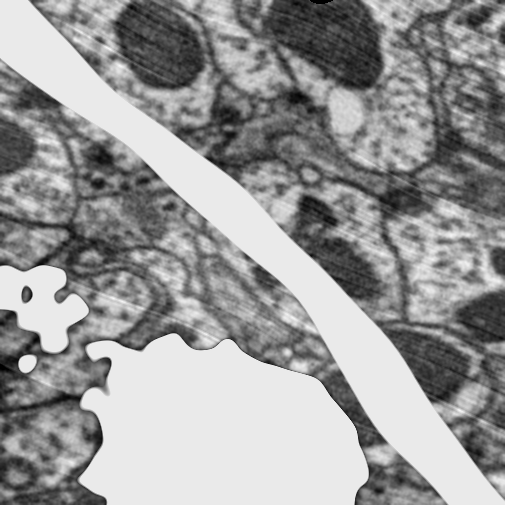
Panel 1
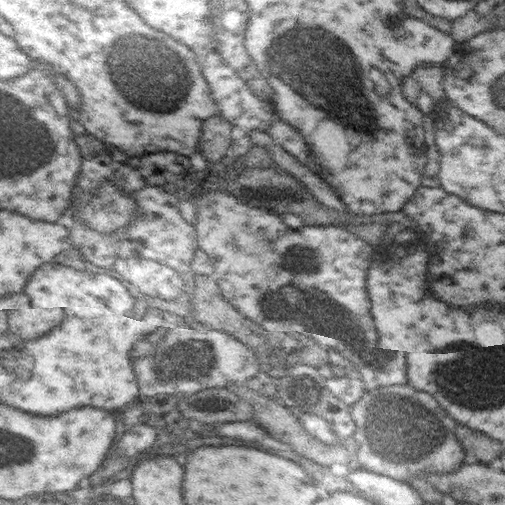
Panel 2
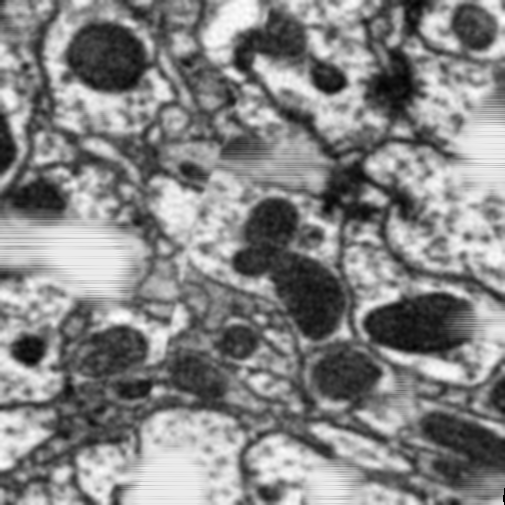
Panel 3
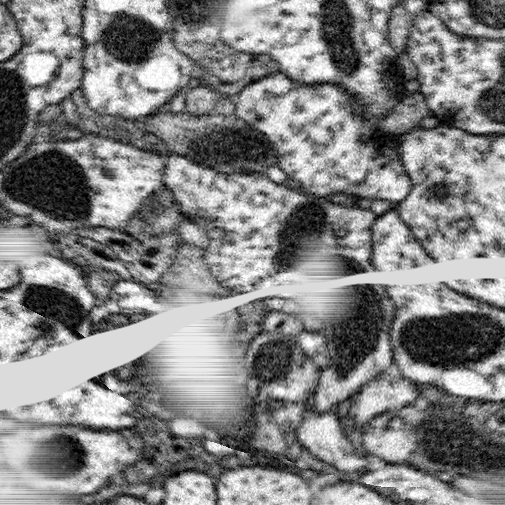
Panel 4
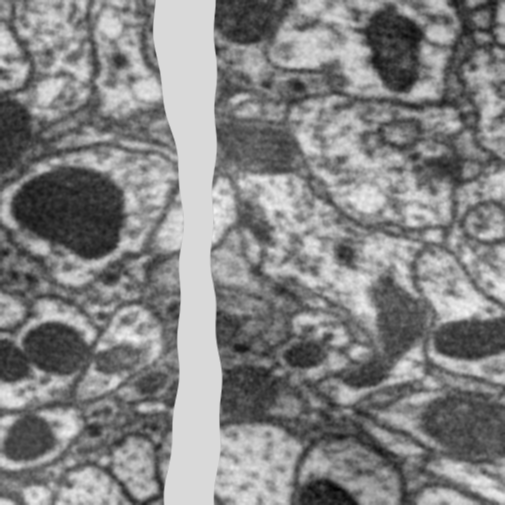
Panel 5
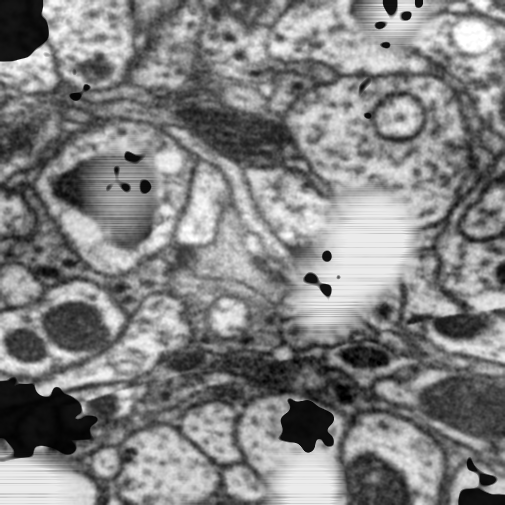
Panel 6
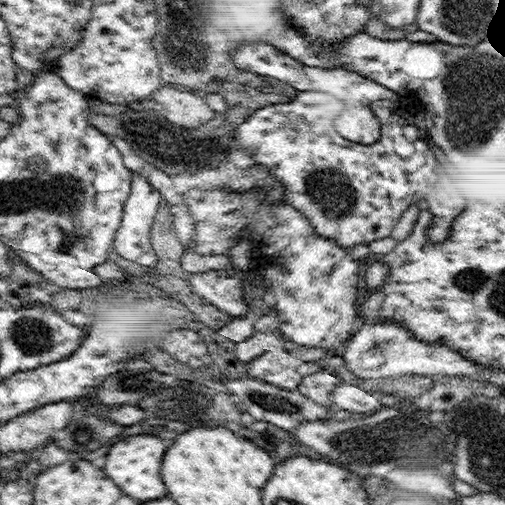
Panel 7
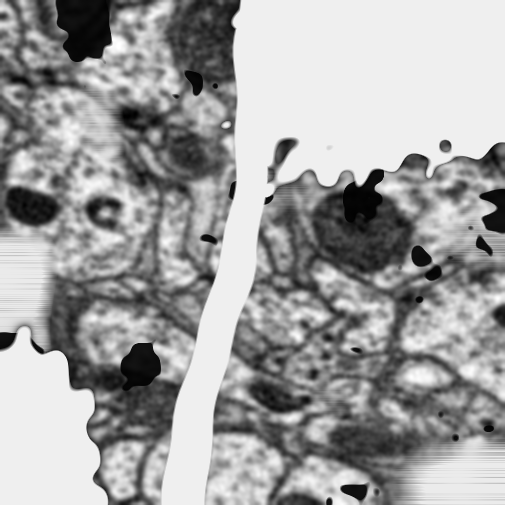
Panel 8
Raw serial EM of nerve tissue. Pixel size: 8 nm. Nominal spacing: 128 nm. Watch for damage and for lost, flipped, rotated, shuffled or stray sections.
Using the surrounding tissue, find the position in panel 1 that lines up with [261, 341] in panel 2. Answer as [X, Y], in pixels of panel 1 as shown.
[234, 318]

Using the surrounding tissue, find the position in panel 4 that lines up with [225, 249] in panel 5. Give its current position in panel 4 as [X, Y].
[181, 251]

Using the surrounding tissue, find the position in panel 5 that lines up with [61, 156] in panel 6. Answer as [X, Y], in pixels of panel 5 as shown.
[16, 176]

